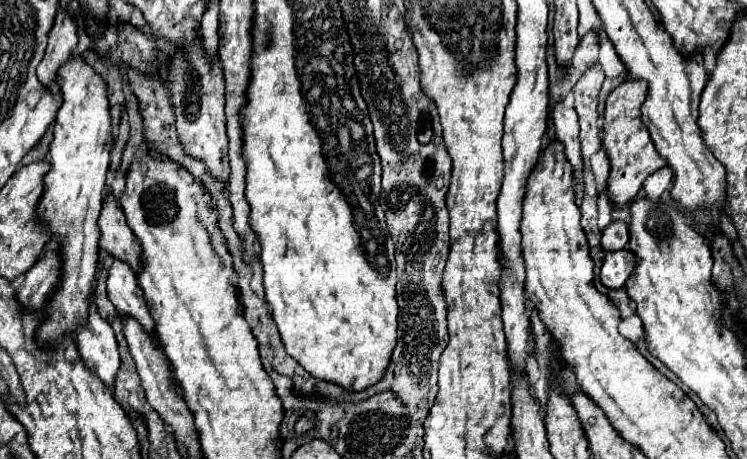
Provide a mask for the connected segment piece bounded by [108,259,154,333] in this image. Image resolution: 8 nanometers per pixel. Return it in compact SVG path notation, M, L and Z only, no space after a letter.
M114 259L108 269L108 297L120 313L136 317L144 329L150 333L154 331L154 321L148 313L148 305L142 289L138 287L134 269L120 259Z

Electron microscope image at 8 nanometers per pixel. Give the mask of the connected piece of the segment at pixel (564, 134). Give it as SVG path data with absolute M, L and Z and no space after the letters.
M556 101L552 109L552 121L556 127L556 139L560 139L566 147L566 157L572 163L574 175L582 177L582 157L580 157L580 141L578 141L578 117L574 107L566 107L564 101Z

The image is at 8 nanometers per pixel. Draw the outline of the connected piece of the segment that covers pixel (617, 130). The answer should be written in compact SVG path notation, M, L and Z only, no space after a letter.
M628 79L620 87L616 87L606 101L604 139L602 139L602 147L606 151L606 157L610 159L610 175L608 175L606 191L610 203L616 209L624 207L628 201L634 201L638 191L642 189L644 179L666 165L666 161L654 149L648 127L640 119L640 105L644 97L646 97L646 83Z

